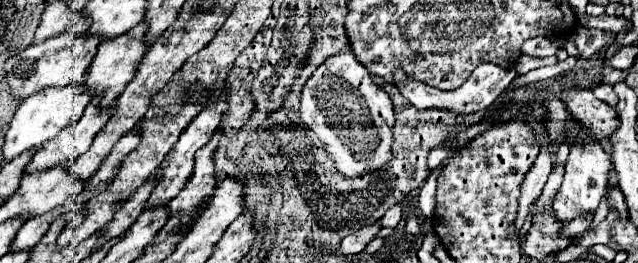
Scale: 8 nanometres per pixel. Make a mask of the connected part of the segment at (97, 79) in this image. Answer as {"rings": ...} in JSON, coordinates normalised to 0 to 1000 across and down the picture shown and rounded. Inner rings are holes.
{"rings":[[[218,87],[215,103],[208,103],[208,118],[196,118],[196,133],[187,133],[183,148],[168,148],[168,156],[158,156],[155,171],[155,194],[136,270],[136,300],[133,300],[133,323],[149,354],[161,354],[161,384],[158,384],[158,407],[177,407],[180,399],[180,376],[196,346],[199,316],[208,300],[212,270],[215,270],[215,247],[218,232],[224,224],[224,209],[230,202],[230,163],[224,156],[230,125],[230,87]]]}

